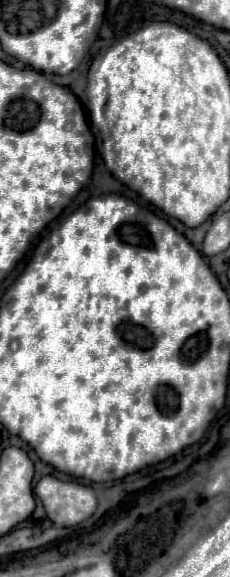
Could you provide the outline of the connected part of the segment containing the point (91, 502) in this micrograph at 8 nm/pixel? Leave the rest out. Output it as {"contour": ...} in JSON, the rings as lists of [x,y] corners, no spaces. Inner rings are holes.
{"contour":[[[48,475],[36,483],[34,493],[56,527],[74,527],[96,511],[96,497],[92,489],[76,481],[60,481]]]}

